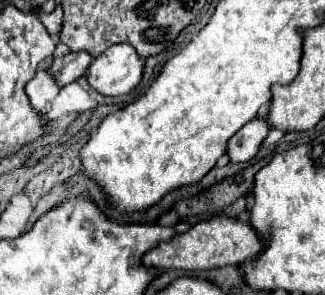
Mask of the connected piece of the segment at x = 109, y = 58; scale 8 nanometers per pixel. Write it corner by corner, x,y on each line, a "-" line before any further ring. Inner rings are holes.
129,43
113,45
95,57
89,67
89,85
101,95
117,97
131,93
143,79
145,59

